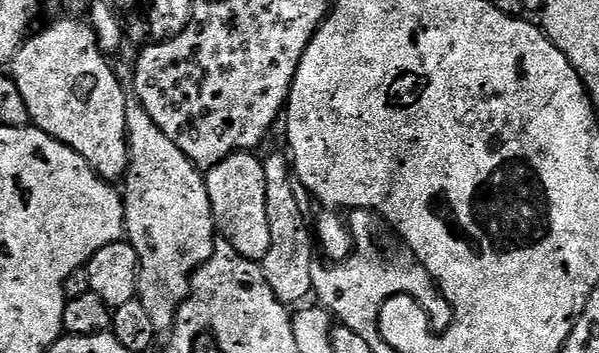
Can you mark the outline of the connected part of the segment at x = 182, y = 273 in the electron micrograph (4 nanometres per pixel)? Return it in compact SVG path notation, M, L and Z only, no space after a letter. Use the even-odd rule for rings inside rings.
M136 96L126 97L127 140L129 141L129 167L123 179L123 201L125 204L125 234L139 256L139 276L137 277L137 297L147 308L155 328L168 332L178 308L189 294L189 279L211 256L215 241L215 227L211 200L207 196L205 174L159 132L159 124L147 116L147 108Z

